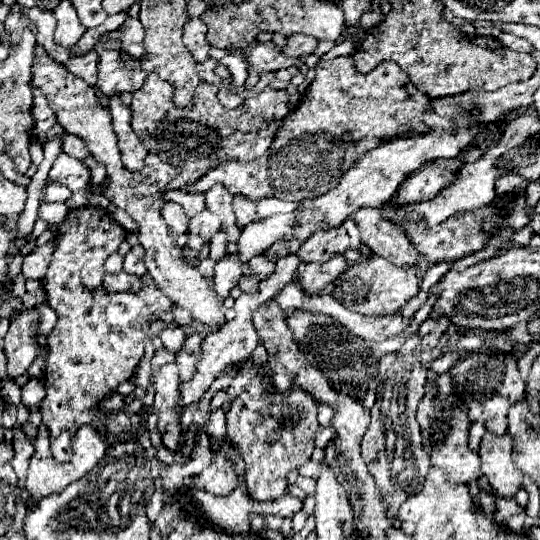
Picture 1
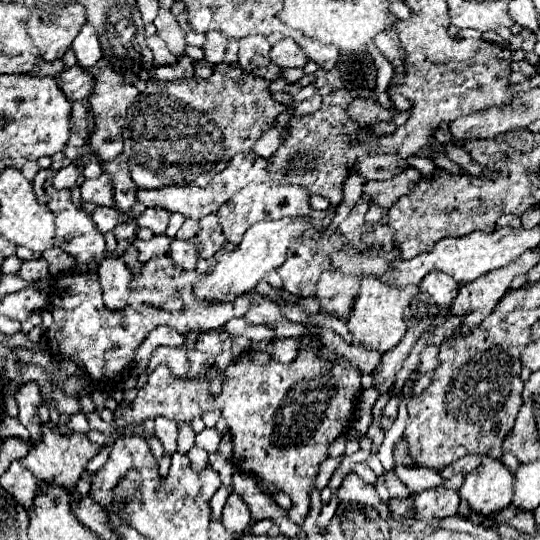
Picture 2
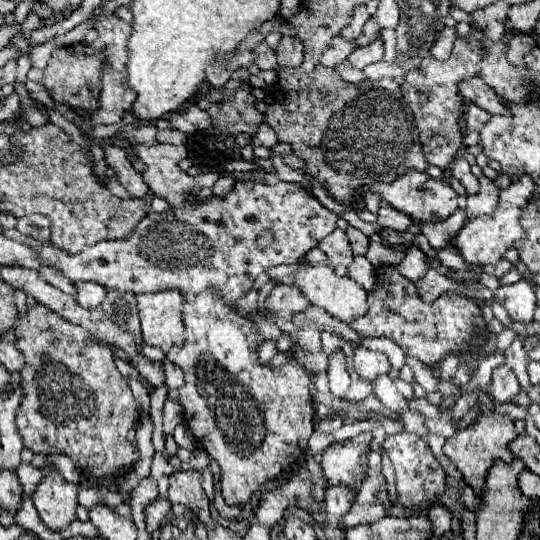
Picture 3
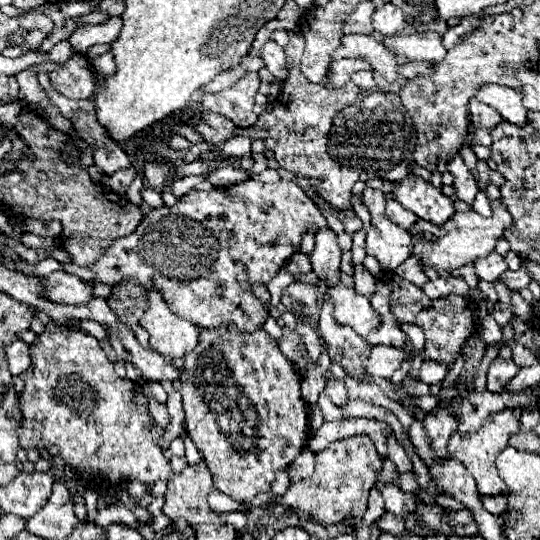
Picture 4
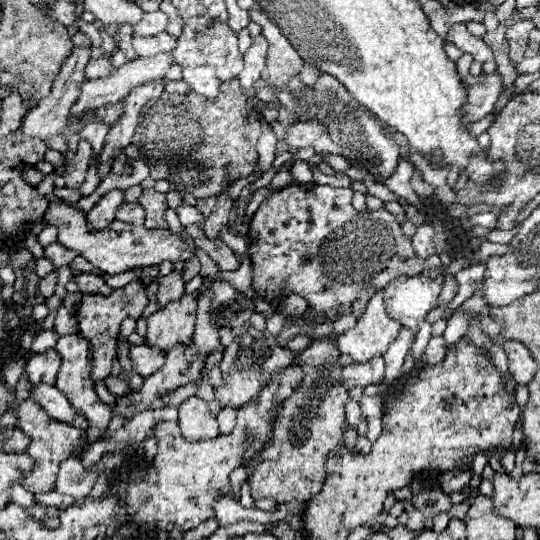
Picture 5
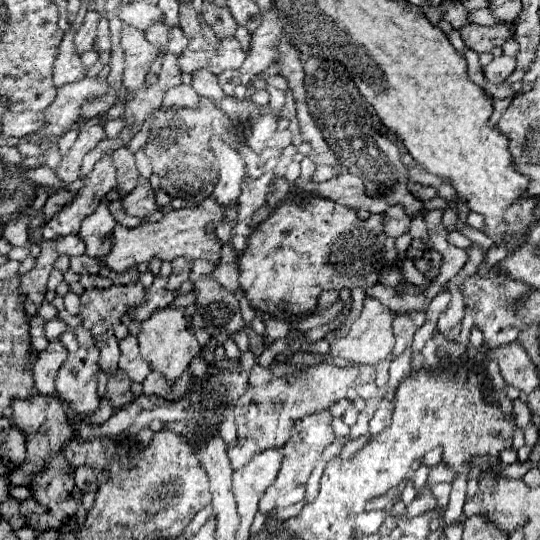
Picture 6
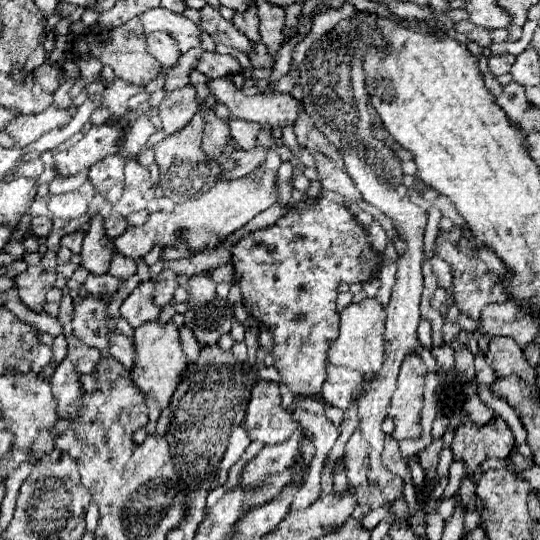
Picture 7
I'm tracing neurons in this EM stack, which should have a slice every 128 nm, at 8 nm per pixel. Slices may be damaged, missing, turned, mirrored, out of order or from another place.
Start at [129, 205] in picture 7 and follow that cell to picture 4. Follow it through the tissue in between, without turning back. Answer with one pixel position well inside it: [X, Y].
[391, 245]

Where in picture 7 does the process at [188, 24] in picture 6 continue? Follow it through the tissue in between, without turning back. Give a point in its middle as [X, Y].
[213, 65]

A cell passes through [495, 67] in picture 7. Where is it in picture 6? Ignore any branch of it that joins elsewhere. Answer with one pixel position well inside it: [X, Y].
[498, 71]

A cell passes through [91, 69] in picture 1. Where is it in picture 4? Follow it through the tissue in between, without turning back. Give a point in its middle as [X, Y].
[506, 101]

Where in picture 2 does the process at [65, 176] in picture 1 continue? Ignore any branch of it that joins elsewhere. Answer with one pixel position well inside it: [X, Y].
[100, 190]

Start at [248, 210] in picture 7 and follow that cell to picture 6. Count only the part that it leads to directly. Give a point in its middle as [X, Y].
[183, 233]

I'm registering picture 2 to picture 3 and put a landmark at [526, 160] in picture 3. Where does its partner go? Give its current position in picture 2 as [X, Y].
[13, 160]

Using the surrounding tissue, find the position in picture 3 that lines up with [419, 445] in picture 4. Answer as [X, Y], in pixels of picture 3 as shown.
[419, 445]

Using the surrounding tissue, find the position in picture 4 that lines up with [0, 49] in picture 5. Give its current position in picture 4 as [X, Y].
[539, 49]

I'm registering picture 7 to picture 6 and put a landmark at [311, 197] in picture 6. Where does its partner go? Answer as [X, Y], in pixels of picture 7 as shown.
[311, 197]

